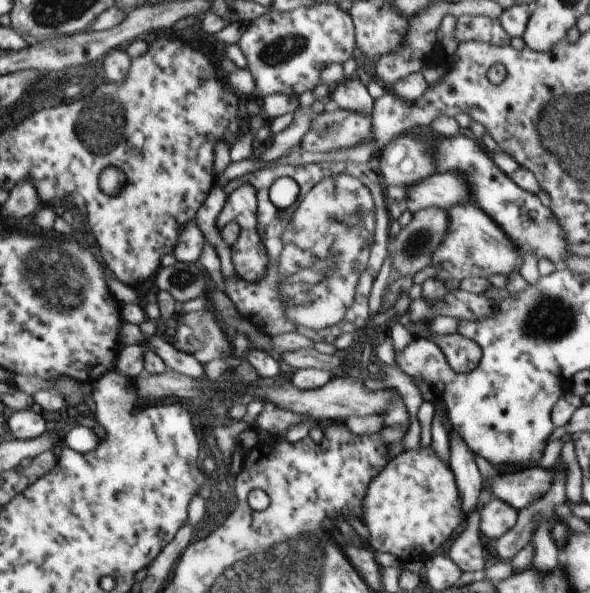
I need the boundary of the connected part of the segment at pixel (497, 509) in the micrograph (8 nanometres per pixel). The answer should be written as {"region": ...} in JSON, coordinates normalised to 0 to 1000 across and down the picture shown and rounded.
{"region":[[[831,843],[814,860],[814,897],[831,911],[844,911],[858,894],[864,894],[875,884],[878,862],[861,847]]]}

